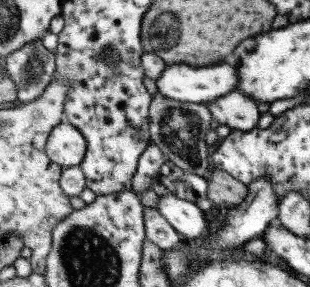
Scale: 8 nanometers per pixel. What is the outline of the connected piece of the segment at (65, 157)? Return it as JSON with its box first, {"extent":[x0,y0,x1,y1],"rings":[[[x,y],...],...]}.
{"extent":[46,120,85,167],"rings":[[[63,120],[47,139],[46,153],[48,158],[61,167],[80,164],[85,153],[85,141],[80,132]]]}

